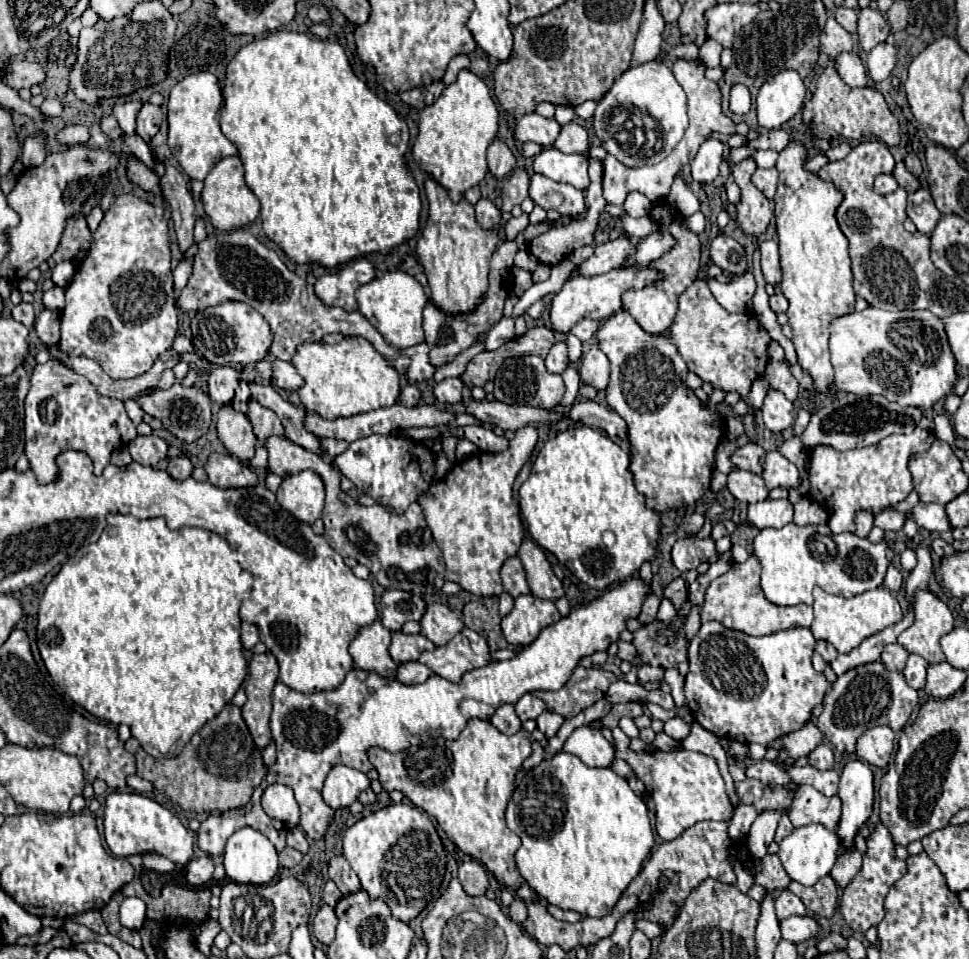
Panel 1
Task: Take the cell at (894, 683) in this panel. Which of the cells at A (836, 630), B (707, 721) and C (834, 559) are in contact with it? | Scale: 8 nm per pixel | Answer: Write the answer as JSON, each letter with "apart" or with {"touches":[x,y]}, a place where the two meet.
{"A":"apart","B":{"touches":[825,695]},"C":"apart"}

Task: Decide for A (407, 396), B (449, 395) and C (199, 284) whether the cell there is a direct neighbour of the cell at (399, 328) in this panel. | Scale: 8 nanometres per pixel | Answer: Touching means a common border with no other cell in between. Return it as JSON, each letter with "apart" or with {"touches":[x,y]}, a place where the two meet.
{"A":"apart","B":"apart","C":{"touches":[378,331]}}

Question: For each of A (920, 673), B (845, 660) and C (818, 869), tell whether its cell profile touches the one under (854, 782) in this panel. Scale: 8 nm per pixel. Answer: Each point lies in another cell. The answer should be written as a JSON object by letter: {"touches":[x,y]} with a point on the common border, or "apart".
{"A":"apart","B":"apart","C":{"touches":[839,838]}}

